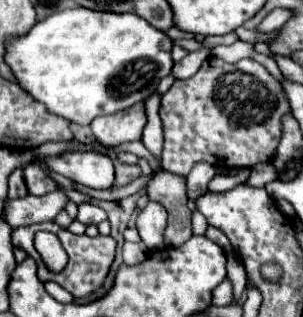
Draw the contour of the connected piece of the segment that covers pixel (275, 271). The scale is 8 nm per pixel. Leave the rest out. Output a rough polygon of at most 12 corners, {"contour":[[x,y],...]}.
{"contour":[[266,262],[260,274],[266,282],[278,282],[282,268],[276,262]]}

